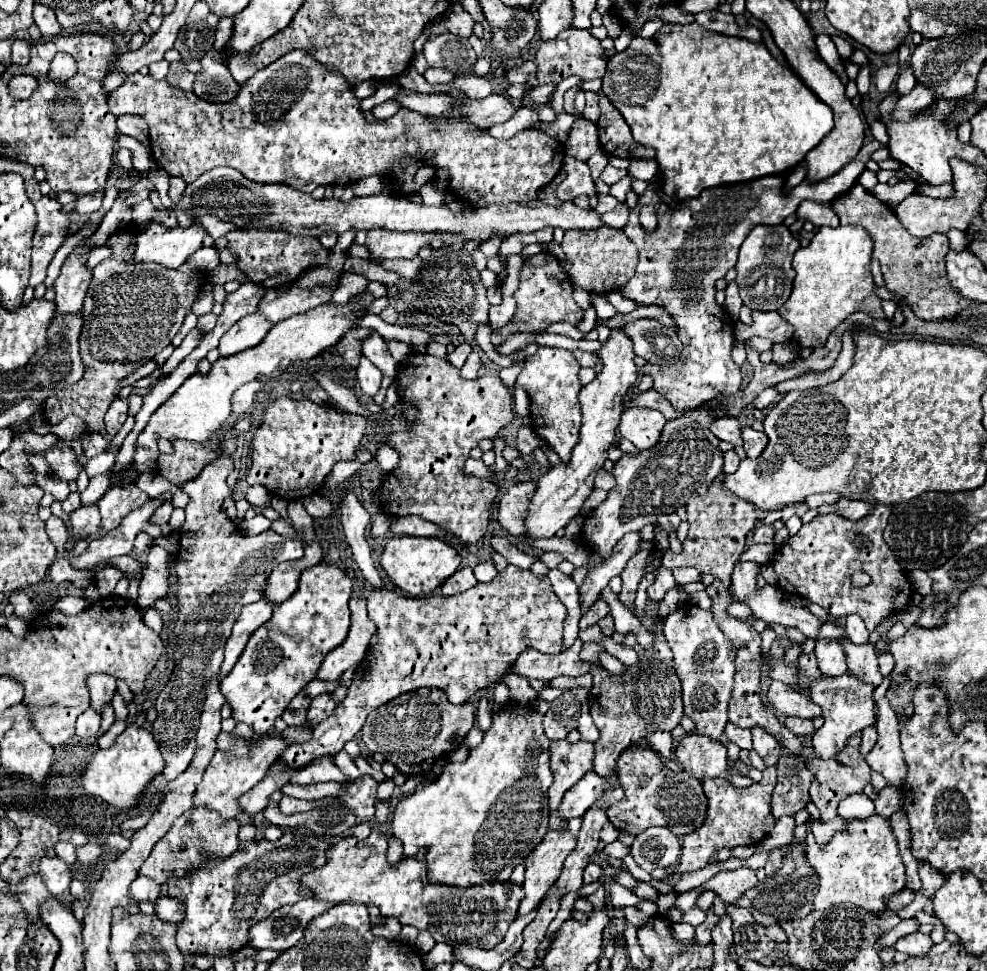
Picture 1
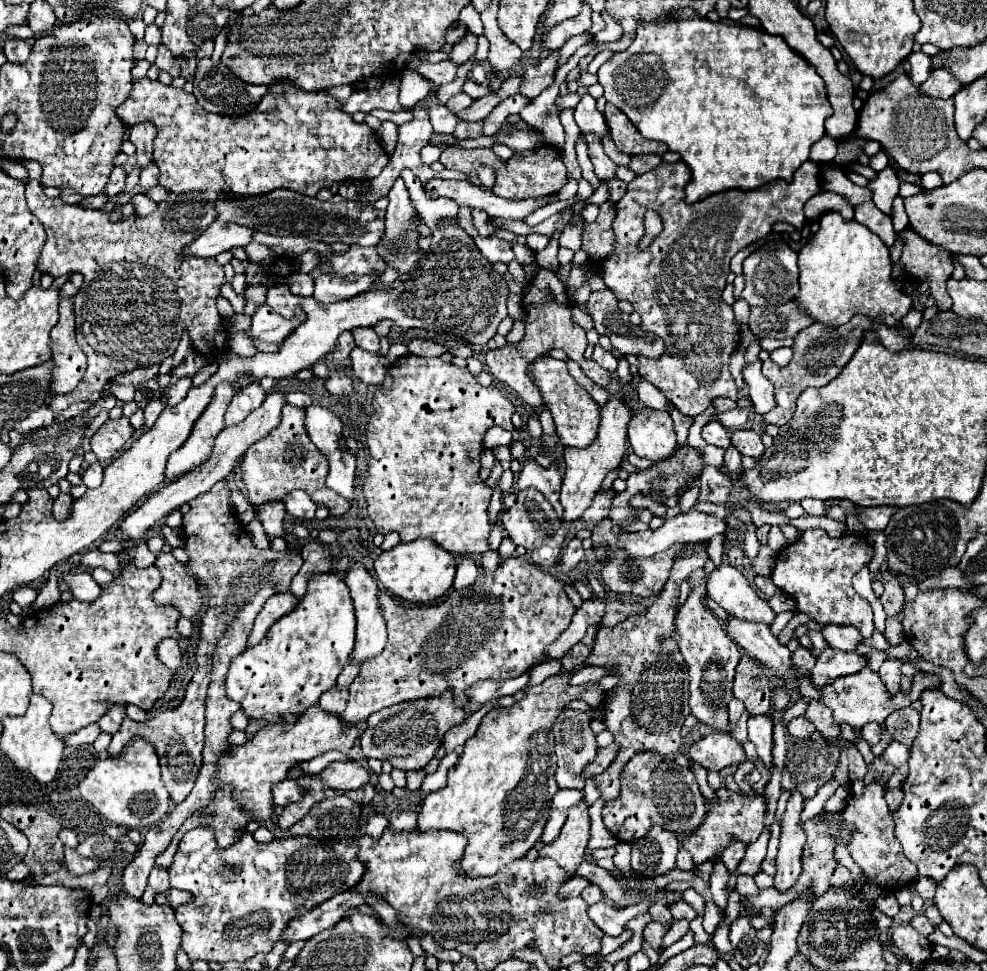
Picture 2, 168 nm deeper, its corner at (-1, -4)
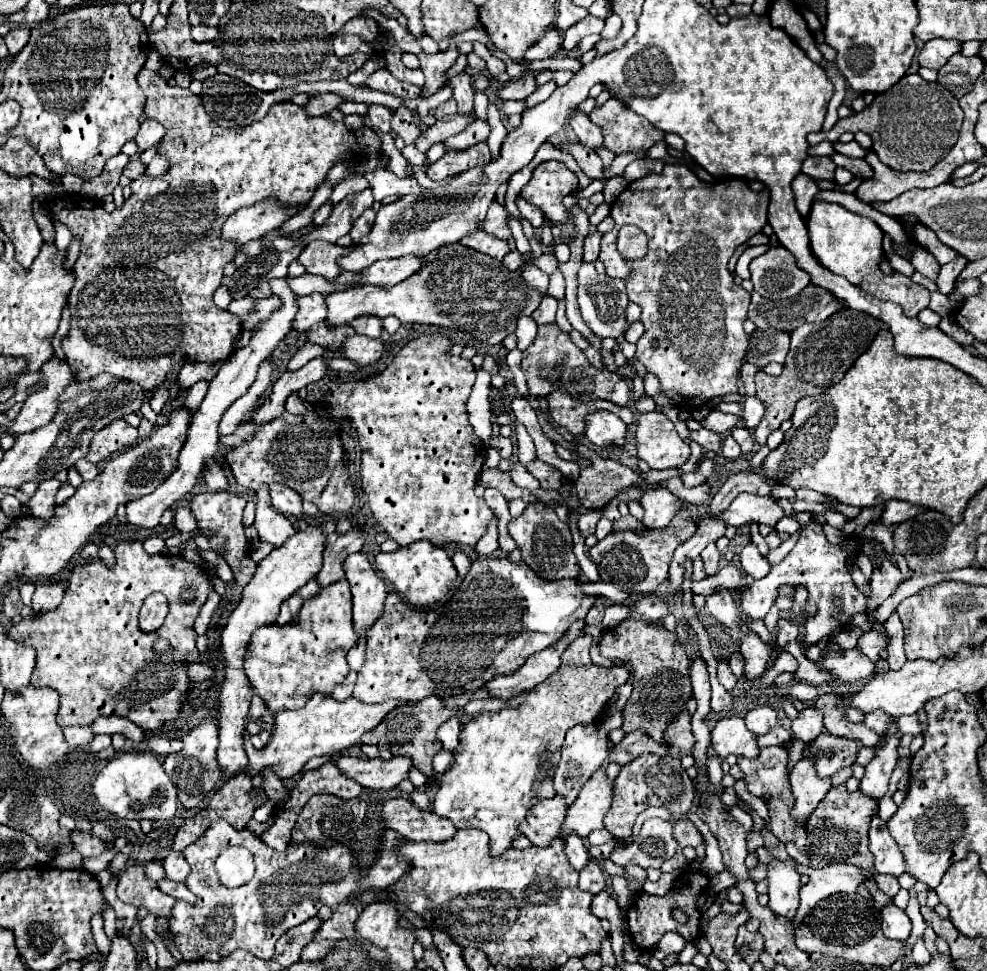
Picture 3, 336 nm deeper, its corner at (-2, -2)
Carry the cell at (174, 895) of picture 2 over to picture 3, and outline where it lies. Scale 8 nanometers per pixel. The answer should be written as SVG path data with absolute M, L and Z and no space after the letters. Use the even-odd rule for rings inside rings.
M162 879L162 881L158 883L158 887L160 887L160 891L164 891L166 895L170 895L170 897L174 897L174 899L182 899L182 901L186 901L186 903L194 903L194 901L196 901L196 897L192 895L192 891L190 891L184 883L174 883L174 881Z

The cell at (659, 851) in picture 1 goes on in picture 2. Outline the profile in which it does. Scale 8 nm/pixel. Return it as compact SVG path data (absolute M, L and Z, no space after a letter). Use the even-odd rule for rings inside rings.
M653 825L649 833L631 843L631 867L645 877L655 877L675 869L675 857L679 851L679 839L675 833Z

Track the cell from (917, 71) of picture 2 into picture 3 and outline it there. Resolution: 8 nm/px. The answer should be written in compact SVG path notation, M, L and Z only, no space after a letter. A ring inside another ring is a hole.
M932 39L932 41L926 41L920 55L918 55L918 63L920 67L928 67L928 69L934 69L938 71L956 51L960 51L960 43L950 39Z

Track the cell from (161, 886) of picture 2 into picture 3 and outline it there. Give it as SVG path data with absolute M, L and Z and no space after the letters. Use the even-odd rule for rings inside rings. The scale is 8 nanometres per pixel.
M168 851L166 859L162 861L162 867L166 871L166 879L172 879L172 881L184 881L186 875L190 873L190 867L184 861L182 853L176 853L176 851Z

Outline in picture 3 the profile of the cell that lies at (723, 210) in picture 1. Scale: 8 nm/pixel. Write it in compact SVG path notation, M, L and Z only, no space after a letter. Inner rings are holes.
M666 163L662 173L650 171L646 177L632 181L610 209L610 217L616 221L616 227L602 235L598 259L604 263L608 277L620 277L626 281L628 299L642 307L640 321L644 323L646 331L636 343L638 351L634 361L646 365L646 369L658 377L660 391L680 409L694 411L714 397L738 391L734 377L740 371L748 347L748 335L744 335L742 323L750 305L750 293L734 283L728 271L728 261L738 245L760 233L768 223L768 201L768 187L762 191L752 191L742 179L706 183L700 181L686 165ZM624 225L636 225L648 235L646 257L638 261L624 261L620 257L616 251L616 237ZM652 341L658 341L656 349L652 347Z

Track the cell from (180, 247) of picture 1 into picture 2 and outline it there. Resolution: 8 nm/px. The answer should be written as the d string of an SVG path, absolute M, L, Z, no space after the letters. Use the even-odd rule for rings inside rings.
M215 221L201 237L197 237L183 253L195 255L195 257L217 257L223 251L231 251L237 247L245 247L251 243L255 235L255 227L249 225L237 225L227 221Z

